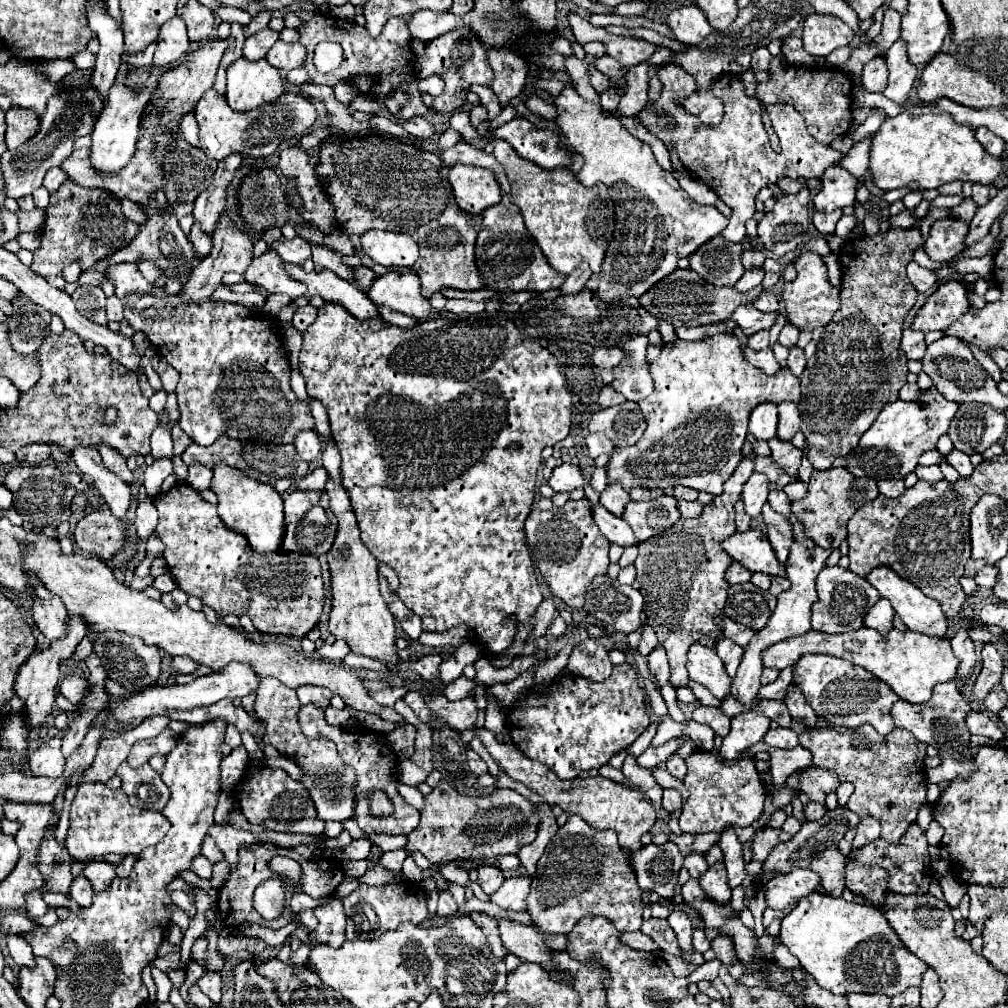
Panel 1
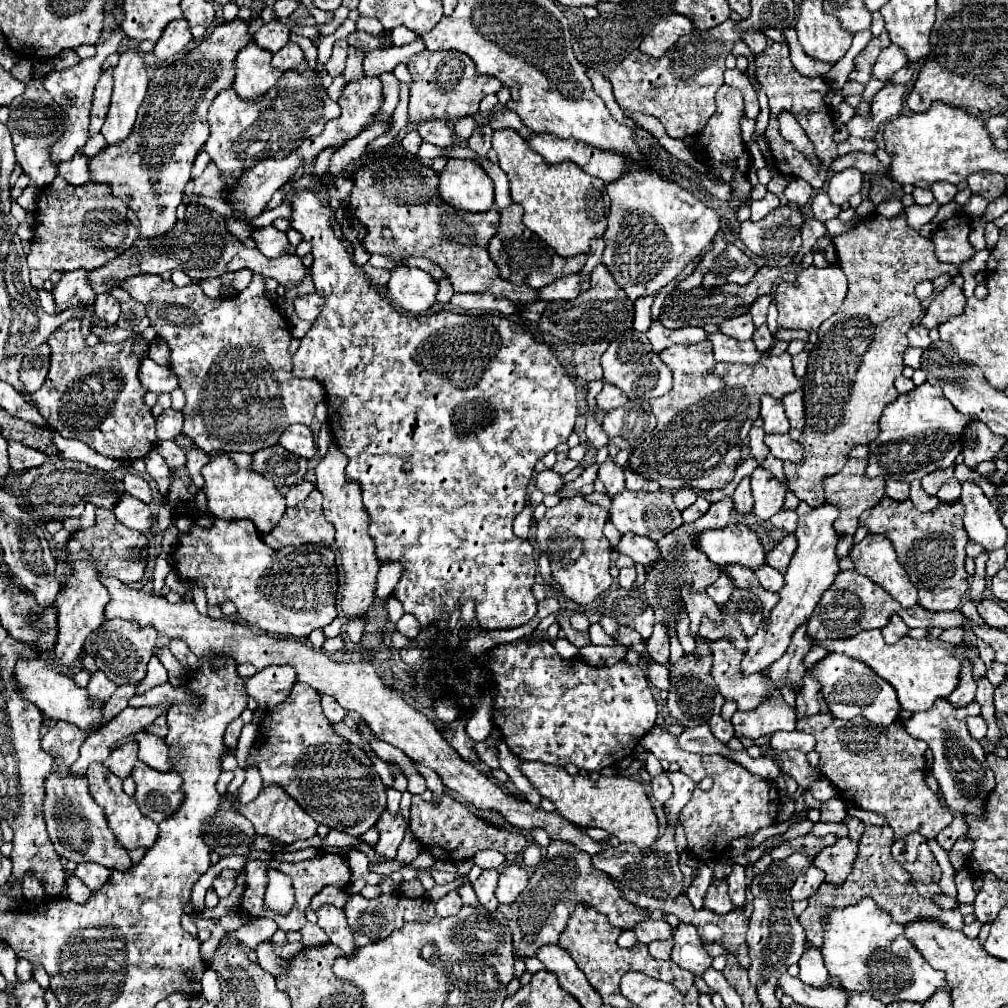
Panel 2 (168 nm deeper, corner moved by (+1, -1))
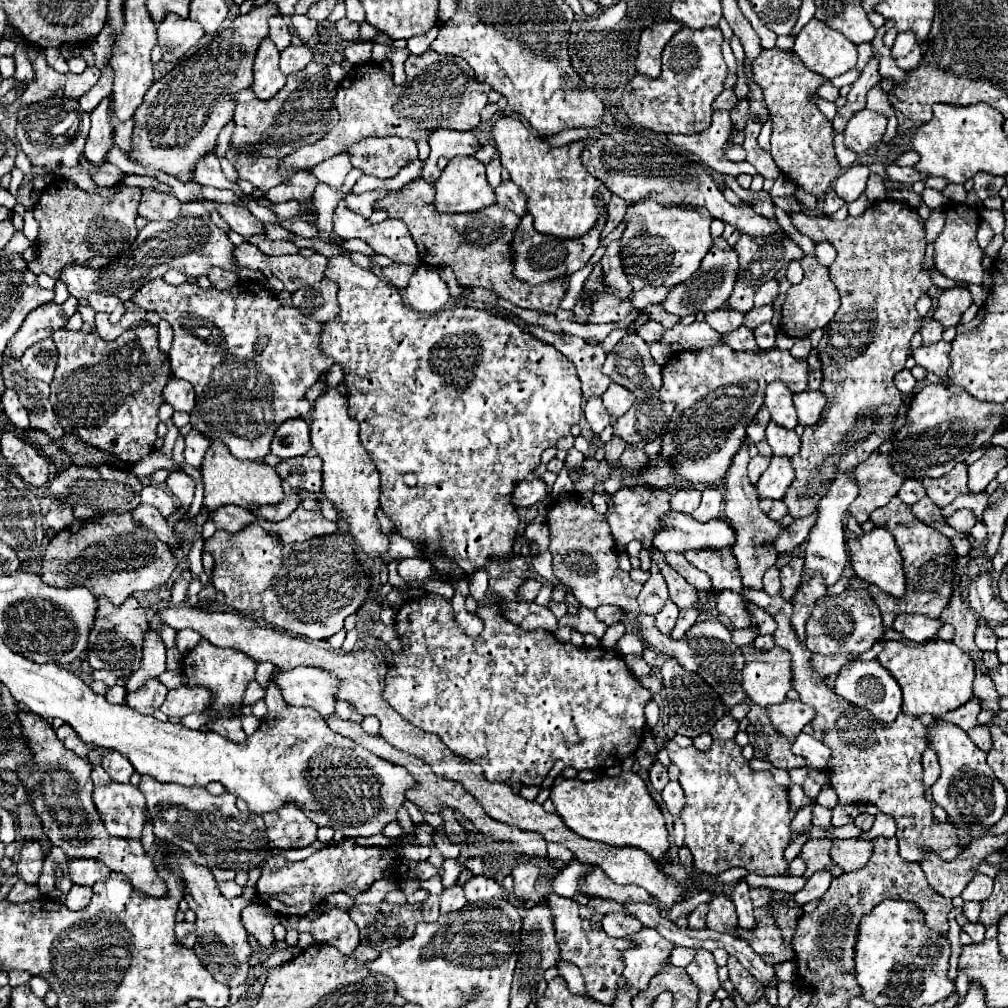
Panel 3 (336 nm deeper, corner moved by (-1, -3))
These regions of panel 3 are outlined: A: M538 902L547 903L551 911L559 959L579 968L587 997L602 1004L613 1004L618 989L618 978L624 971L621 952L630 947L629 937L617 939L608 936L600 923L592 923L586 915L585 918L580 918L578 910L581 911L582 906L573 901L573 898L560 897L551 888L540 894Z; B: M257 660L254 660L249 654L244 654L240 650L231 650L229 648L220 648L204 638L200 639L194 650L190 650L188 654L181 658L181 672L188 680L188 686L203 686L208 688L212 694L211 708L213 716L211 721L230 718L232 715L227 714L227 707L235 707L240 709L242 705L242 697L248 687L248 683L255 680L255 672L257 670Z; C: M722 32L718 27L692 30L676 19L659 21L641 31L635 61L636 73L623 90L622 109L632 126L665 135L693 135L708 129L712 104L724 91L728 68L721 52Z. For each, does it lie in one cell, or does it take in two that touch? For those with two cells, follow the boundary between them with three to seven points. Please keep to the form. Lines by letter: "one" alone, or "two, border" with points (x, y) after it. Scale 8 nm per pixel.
A: one
B: one
C: two, border (682, 26), (667, 41), (660, 54), (659, 74), (655, 78), (649, 78), (636, 72)

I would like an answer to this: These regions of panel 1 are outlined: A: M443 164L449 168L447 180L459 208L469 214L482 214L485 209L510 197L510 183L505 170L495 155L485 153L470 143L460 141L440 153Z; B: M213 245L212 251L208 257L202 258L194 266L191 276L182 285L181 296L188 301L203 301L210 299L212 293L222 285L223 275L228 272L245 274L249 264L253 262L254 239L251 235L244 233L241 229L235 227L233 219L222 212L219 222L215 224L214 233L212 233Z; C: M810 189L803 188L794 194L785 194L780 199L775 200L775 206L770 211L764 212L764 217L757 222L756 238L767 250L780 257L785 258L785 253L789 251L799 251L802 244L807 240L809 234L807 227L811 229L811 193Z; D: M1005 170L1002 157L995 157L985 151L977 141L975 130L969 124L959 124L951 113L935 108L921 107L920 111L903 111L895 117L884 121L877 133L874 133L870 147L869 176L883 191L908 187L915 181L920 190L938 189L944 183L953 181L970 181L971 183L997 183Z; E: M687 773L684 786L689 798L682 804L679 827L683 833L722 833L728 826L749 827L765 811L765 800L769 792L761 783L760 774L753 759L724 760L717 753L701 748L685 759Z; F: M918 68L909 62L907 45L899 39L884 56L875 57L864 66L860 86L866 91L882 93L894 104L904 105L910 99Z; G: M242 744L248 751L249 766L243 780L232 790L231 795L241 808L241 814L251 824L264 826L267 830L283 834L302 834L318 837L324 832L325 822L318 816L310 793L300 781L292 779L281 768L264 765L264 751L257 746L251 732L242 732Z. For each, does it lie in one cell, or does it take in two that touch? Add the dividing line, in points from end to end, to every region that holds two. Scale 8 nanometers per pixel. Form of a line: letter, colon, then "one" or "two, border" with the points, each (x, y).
A: two, border (450, 168), (457, 163), (487, 168), (494, 175), (504, 199)
B: one
C: one
D: one
E: one
F: two, border (884, 56), (887, 68), (887, 81), (886, 86), (882, 90), (883, 93)
G: one

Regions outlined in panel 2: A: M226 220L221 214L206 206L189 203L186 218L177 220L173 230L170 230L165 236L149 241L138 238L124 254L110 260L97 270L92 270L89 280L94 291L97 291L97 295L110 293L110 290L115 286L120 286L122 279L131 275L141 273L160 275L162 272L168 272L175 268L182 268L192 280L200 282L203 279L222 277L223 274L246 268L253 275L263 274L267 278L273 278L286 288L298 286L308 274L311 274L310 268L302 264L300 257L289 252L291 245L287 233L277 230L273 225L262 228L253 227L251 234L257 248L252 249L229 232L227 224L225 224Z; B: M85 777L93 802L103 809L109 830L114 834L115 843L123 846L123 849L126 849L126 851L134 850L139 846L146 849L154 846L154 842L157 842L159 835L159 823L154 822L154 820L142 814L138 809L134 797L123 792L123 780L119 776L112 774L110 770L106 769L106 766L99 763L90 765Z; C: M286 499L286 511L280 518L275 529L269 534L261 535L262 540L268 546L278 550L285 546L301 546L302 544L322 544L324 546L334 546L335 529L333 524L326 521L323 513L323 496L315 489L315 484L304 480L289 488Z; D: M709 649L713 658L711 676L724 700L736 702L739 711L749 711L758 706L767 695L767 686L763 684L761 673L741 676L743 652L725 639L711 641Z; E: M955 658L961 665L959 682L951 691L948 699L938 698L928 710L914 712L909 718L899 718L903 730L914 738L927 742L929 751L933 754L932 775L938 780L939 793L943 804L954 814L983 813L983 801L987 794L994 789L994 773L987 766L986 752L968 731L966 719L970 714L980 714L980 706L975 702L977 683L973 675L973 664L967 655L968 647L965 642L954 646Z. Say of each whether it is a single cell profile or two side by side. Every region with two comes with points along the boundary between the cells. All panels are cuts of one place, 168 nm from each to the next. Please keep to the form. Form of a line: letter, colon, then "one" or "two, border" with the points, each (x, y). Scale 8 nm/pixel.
A: two, border (257, 246), (267, 257), (271, 258), (290, 253)
B: one
C: two, border (314, 489), (293, 506), (287, 507)
D: one
E: two, border (947, 700), (955, 705), (966, 705), (970, 701), (974, 701)

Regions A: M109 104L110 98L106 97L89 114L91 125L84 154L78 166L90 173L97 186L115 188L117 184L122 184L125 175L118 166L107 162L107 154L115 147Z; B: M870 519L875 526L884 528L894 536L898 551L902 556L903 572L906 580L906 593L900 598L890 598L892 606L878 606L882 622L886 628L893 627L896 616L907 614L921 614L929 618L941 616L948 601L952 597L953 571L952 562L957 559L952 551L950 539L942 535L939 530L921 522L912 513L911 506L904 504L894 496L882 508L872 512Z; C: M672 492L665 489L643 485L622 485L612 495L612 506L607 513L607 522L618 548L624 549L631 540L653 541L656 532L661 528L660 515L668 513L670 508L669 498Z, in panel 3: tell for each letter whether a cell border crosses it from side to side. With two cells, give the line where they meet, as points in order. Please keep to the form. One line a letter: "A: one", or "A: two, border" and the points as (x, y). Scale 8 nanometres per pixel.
A: two, border (82, 158), (85, 158), (94, 166), (99, 166), (106, 162)
B: one
C: one

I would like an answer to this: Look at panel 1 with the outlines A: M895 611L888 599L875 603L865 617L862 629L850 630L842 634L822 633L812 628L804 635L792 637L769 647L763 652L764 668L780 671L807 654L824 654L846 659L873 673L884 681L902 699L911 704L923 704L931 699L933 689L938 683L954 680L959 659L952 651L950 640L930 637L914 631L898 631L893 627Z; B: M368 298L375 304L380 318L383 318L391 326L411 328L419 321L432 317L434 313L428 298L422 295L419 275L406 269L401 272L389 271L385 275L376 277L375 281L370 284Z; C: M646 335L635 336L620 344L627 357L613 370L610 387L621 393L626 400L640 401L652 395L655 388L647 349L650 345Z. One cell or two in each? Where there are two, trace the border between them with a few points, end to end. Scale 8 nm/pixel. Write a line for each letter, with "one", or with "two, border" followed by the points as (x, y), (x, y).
A: two, border (864, 626), (874, 628), (883, 635), (886, 635), (893, 629)
B: two, border (375, 304), (386, 305), (418, 321)
C: one

